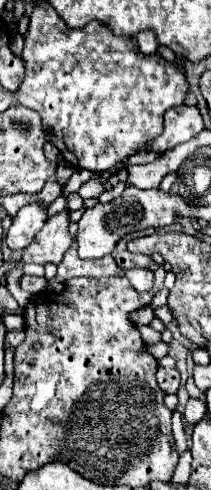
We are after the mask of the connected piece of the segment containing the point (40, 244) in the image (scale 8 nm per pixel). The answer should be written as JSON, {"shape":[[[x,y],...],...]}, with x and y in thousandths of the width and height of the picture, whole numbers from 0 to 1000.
{"shape":[[[299,429],[213,453],[166,490],[109,510],[109,539],[280,539],[299,531],[299,518],[346,498],[318,433]]]}

